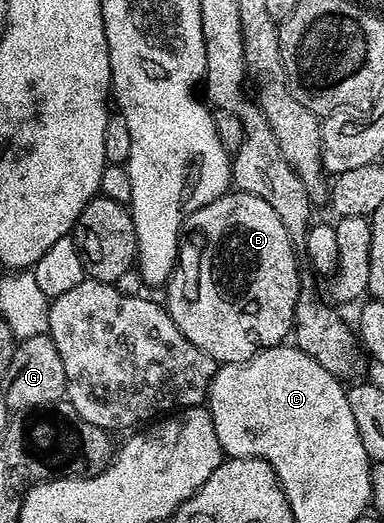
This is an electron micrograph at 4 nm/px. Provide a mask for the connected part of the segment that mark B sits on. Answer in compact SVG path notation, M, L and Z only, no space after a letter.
M227 191L226 195L208 202L208 206L200 206L200 210L186 219L178 238L174 273L164 285L164 307L180 334L219 365L244 362L265 348L277 348L291 335L300 287L297 259L288 230L284 230L276 210L272 210L268 202L258 200L256 194Z

